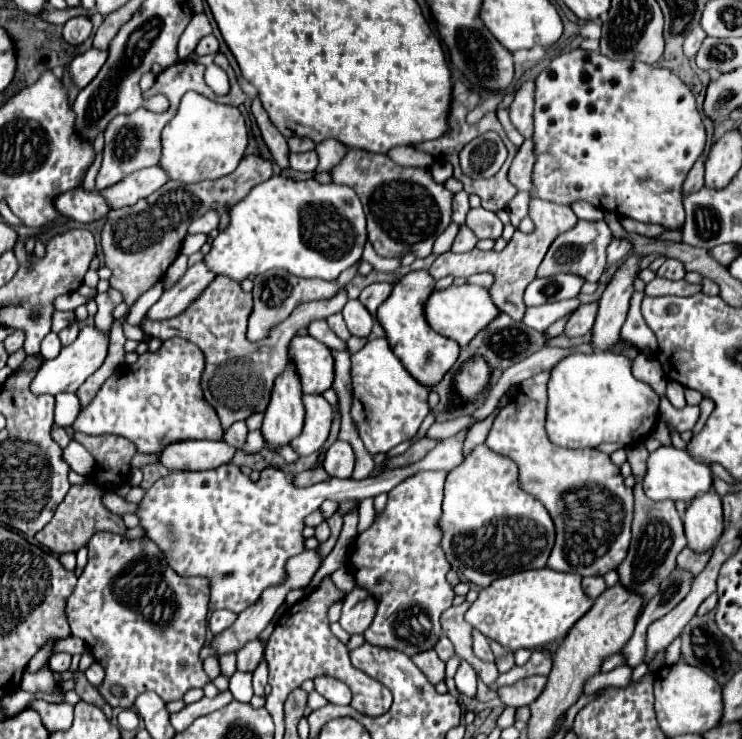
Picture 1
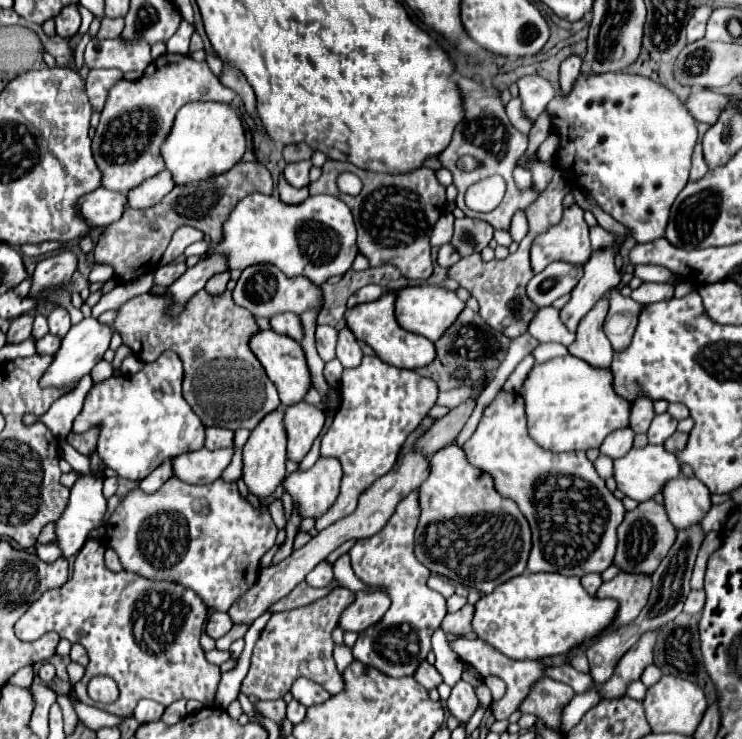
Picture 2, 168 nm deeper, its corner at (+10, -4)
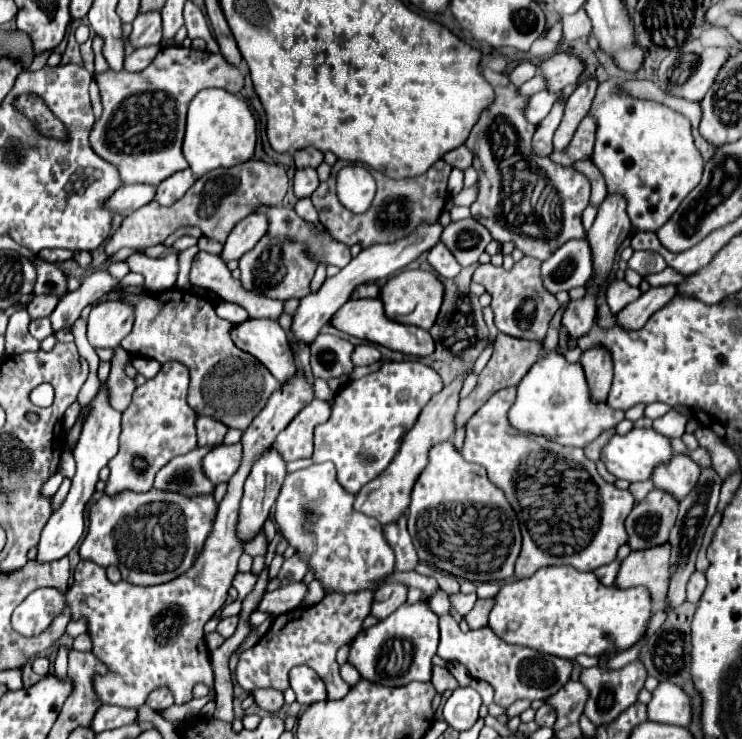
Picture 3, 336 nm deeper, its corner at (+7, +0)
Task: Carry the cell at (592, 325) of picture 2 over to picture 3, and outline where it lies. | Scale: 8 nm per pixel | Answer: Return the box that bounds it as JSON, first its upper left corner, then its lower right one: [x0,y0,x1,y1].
[580,348,612,402]

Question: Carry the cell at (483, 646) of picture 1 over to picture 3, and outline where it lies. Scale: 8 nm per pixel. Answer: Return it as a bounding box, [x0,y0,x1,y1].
[436,614,572,708]

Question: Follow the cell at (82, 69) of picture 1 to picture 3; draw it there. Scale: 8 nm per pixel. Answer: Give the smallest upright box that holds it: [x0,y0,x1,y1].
[130,12,162,48]

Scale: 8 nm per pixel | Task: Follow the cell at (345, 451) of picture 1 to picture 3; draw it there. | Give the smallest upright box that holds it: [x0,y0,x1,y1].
[274,462,396,594]

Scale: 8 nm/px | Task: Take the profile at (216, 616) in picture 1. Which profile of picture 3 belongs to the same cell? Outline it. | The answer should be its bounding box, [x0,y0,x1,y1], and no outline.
[216,616,238,638]

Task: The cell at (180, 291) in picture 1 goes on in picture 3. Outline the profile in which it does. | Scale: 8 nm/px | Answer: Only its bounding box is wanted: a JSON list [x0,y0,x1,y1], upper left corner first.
[220,212,268,262]

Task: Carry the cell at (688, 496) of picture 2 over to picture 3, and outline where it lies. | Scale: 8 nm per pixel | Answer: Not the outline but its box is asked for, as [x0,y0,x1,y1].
[652,454,700,500]

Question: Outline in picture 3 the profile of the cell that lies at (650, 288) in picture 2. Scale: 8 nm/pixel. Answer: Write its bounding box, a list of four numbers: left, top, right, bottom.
[606,280,640,314]

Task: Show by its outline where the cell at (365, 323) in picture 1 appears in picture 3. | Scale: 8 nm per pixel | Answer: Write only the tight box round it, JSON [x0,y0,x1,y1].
[352,344,382,366]

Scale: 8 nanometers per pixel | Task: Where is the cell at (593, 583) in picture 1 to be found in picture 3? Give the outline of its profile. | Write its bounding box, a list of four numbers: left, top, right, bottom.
[594,560,620,586]

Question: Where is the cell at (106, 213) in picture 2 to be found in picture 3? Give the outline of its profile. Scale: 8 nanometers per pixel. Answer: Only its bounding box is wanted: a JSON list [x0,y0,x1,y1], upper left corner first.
[108,184,156,216]

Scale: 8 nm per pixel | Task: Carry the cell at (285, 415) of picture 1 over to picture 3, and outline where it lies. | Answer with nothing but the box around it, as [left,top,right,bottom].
[236,448,286,544]

